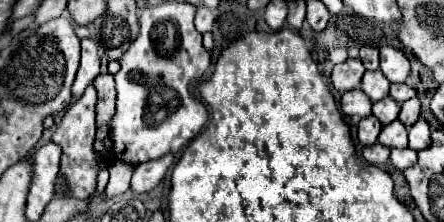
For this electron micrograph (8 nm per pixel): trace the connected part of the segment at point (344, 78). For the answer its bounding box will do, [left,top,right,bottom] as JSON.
[331,58,363,92]

